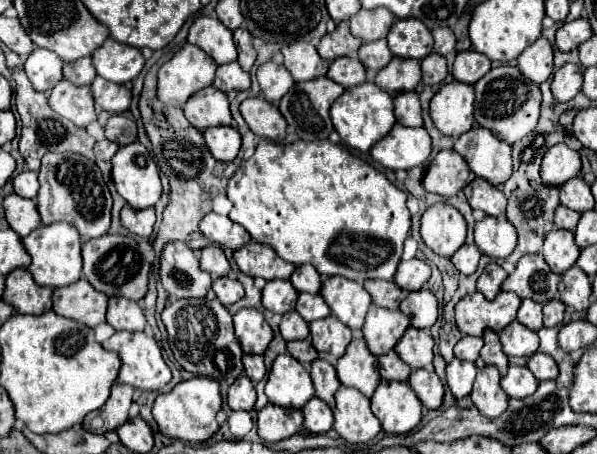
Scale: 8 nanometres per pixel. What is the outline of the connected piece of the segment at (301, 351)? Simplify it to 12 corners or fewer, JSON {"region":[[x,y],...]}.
{"region":[[309,340],[287,342],[287,350],[295,360],[309,366],[319,358]]}

